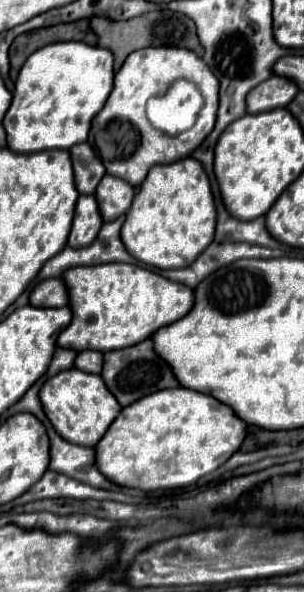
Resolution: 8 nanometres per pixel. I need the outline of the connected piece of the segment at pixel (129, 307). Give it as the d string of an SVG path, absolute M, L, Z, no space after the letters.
M130 263L70 269L62 279L70 285L72 321L62 329L56 345L74 351L114 351L136 345L160 327L184 317L194 305L194 291L190 287Z

